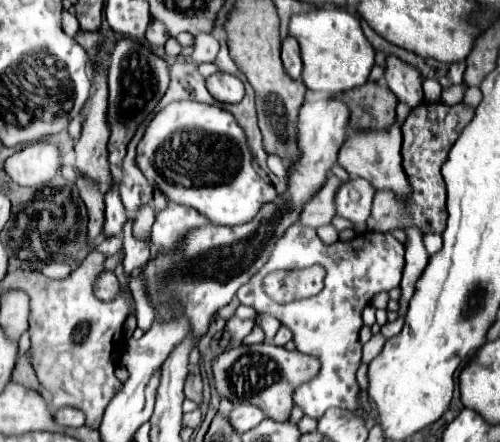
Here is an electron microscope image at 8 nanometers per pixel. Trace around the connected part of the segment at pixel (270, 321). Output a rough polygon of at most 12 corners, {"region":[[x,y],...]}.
{"region":[[266,314],[256,316],[256,324],[266,332],[270,342],[282,326],[278,320]]}

